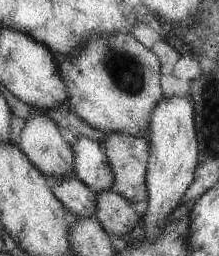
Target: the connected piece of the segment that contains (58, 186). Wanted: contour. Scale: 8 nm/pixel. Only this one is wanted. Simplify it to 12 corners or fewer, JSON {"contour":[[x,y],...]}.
{"contour":[[74,176],[50,181],[69,217],[93,217],[94,189]]}

